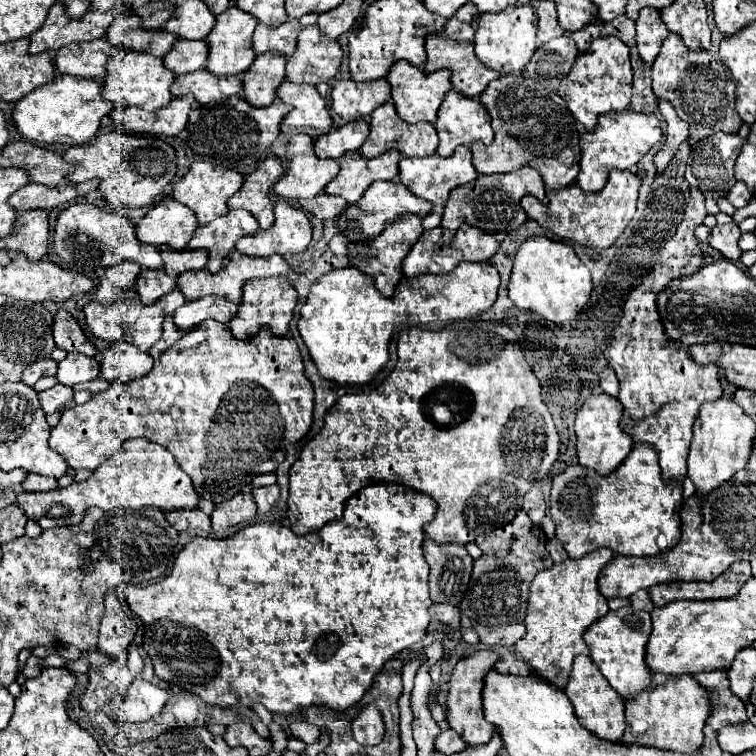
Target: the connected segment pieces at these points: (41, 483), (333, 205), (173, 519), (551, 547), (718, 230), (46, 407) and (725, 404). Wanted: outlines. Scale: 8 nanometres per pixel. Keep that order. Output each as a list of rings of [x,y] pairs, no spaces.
[[[29,473],[27,479],[23,481],[23,489],[25,491],[51,491],[57,489],[57,479],[53,477],[45,477],[45,475],[37,475],[37,473]]]
[[[319,193],[317,197],[309,199],[309,201],[301,201],[301,209],[311,213],[313,217],[325,221],[325,219],[335,219],[341,209],[345,209],[345,201],[341,197],[335,195],[327,195],[327,193]]]
[[[201,509],[169,511],[169,513],[167,513],[167,521],[169,521],[177,531],[185,531],[185,529],[199,529],[199,531],[205,531],[205,533],[211,531],[211,519],[209,519],[209,515],[205,515]]]
[[[549,539],[549,543],[547,543],[547,551],[549,551],[549,555],[555,559],[555,563],[561,563],[563,559],[565,559],[565,549],[563,549],[563,545],[561,545],[561,541],[559,539]]]
[[[727,223],[723,227],[717,225],[711,229],[707,245],[713,247],[715,251],[719,251],[723,257],[727,257],[731,261],[739,261],[739,257],[743,253],[737,245],[739,237],[741,237],[741,229],[737,225],[733,225],[733,223]]]
[[[61,383],[39,393],[39,403],[41,403],[41,409],[45,411],[45,415],[51,415],[53,411],[67,405],[69,401],[73,401],[73,389],[67,385],[61,385]]]
[[[719,399],[703,405],[699,419],[693,425],[693,441],[689,451],[689,473],[687,477],[695,485],[695,495],[705,497],[725,481],[729,481],[749,461],[751,441],[755,439],[755,423],[735,405],[731,399]]]

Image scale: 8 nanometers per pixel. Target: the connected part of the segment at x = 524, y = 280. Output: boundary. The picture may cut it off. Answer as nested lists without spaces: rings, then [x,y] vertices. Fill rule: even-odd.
[[[529,237],[515,255],[507,293],[519,309],[539,313],[543,319],[559,325],[581,313],[591,297],[591,289],[589,269],[581,263],[571,245],[547,237]]]

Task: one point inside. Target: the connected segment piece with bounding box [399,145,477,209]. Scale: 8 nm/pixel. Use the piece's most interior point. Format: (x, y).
(432, 178)

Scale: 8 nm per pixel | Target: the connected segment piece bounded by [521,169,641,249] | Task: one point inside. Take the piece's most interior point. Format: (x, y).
(591, 219)

